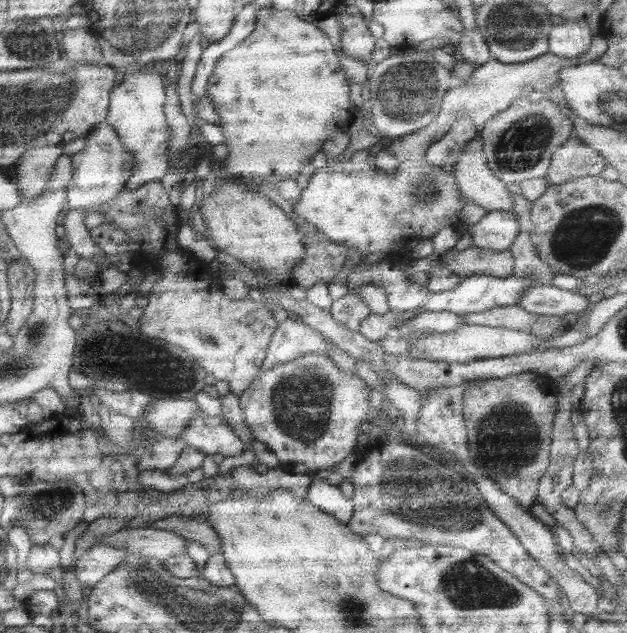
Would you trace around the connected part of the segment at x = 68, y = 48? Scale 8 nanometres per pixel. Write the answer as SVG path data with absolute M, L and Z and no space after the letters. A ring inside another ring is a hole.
M88 27L64 30L63 51L70 62L99 64L106 62L104 50L97 36L89 32Z

